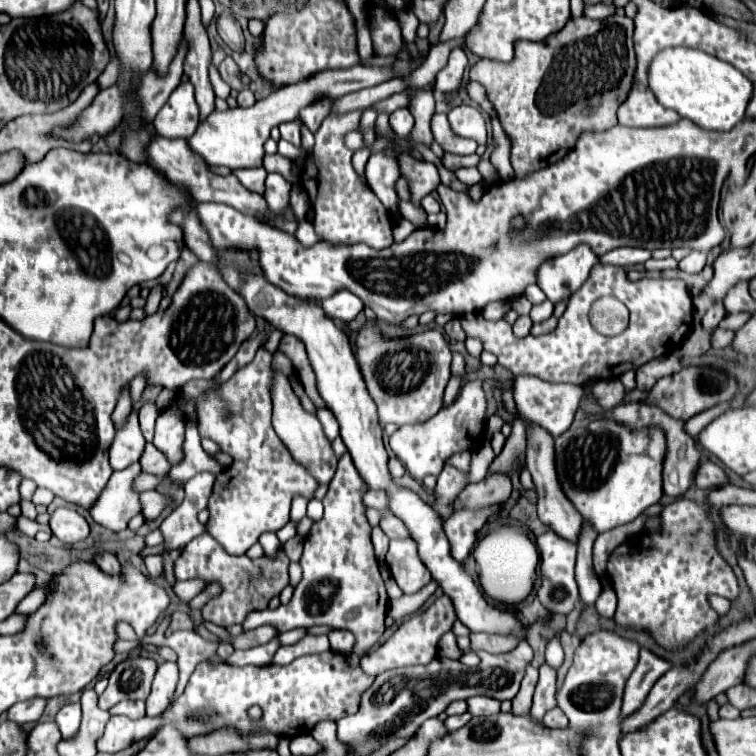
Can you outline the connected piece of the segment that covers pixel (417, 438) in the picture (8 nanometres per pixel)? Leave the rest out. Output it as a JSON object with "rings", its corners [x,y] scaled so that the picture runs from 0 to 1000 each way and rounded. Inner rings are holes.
{"rings":[[[619,505],[606,529],[585,540],[571,556],[563,556],[563,561],[534,561],[516,577],[516,593],[526,603],[526,608],[537,616],[542,630],[553,638],[558,638],[561,630],[571,627],[579,630],[585,622],[585,614],[590,606],[595,606],[603,598],[611,595],[627,595],[635,590],[640,579],[640,558],[643,558],[643,526],[635,505]]]}

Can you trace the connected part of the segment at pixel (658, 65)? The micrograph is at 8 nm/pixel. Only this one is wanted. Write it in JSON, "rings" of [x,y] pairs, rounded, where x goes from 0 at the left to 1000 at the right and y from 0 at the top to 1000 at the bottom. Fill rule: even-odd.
{"rings":[[[905,61],[873,66],[862,77],[857,90],[857,111],[878,143],[894,146],[902,156],[910,156],[934,172],[971,169],[984,156],[987,140],[995,130],[995,108],[984,98],[958,79]]]}

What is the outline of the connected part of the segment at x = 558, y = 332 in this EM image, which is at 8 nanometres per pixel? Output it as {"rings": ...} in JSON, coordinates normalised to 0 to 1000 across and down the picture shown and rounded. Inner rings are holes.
{"rings":[[[788,349],[772,378],[751,394],[749,410],[741,418],[735,437],[728,442],[683,447],[669,423],[648,426],[638,421],[638,415],[616,415],[608,426],[616,444],[632,447],[640,463],[651,466],[659,474],[659,481],[672,487],[680,497],[698,495],[722,505],[775,511],[788,503],[817,500],[831,489],[844,489],[857,476],[894,466],[915,429],[915,394],[899,368],[849,368],[833,373],[825,354]],[[794,392],[812,392],[833,410],[831,434],[812,447],[791,442],[778,423],[778,410]]]}

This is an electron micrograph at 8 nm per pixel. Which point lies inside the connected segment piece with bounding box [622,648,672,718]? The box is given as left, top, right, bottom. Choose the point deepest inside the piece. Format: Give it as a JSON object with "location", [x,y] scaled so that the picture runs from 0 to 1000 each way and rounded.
{"location":[860,884]}

